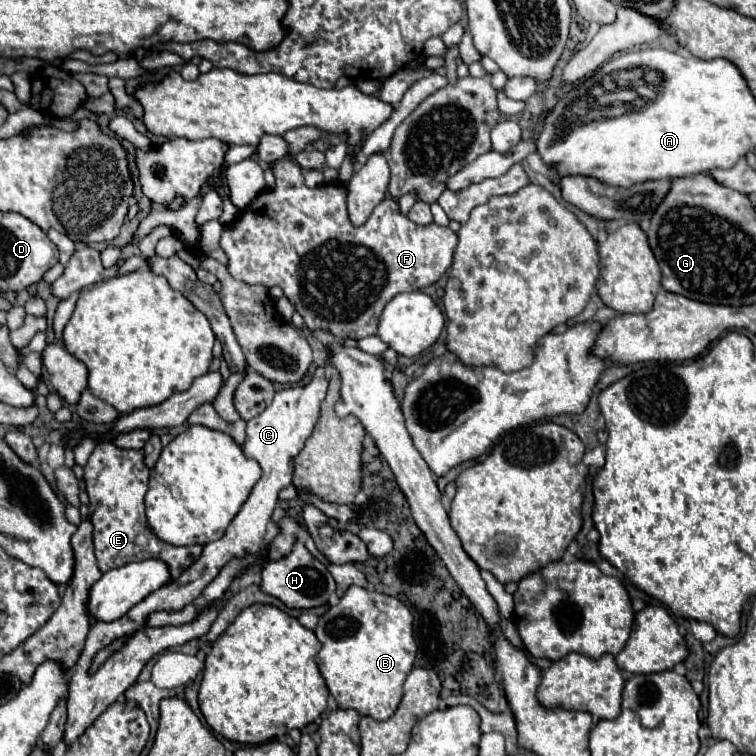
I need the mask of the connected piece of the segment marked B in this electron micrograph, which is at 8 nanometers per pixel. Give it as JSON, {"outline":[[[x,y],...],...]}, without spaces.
{"outline":[[[350,586],[346,594],[340,598],[340,602],[336,606],[330,606],[326,614],[320,616],[320,622],[314,630],[316,638],[322,644],[316,656],[316,664],[338,708],[342,710],[352,708],[360,716],[370,716],[374,720],[386,720],[396,712],[402,700],[402,684],[408,672],[412,670],[412,664],[416,658],[412,620],[414,618],[410,610],[400,600],[380,592],[368,592],[360,586]]]}

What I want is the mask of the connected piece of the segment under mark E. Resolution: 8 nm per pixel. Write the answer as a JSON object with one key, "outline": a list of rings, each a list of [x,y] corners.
{"outline":[[[100,442],[84,466],[84,482],[90,498],[90,522],[94,524],[94,552],[102,572],[124,566],[128,562],[160,558],[170,566],[172,578],[178,578],[202,552],[200,544],[172,546],[156,538],[144,516],[144,494],[148,490],[150,472],[144,466],[142,450],[122,450],[112,442]]]}

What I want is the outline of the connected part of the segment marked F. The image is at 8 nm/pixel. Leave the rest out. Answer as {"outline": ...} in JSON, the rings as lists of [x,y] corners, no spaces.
{"outline":[[[292,158],[276,162],[274,176],[276,188],[258,194],[240,218],[226,226],[220,246],[228,254],[228,270],[236,280],[246,284],[280,286],[310,330],[320,328],[338,338],[354,340],[372,336],[378,330],[378,318],[390,298],[400,292],[412,292],[434,284],[454,260],[454,248],[458,244],[456,232],[434,222],[428,226],[414,224],[400,214],[398,202],[392,198],[384,198],[368,222],[354,228],[346,218],[346,190],[342,184],[306,188],[302,168]]]}

